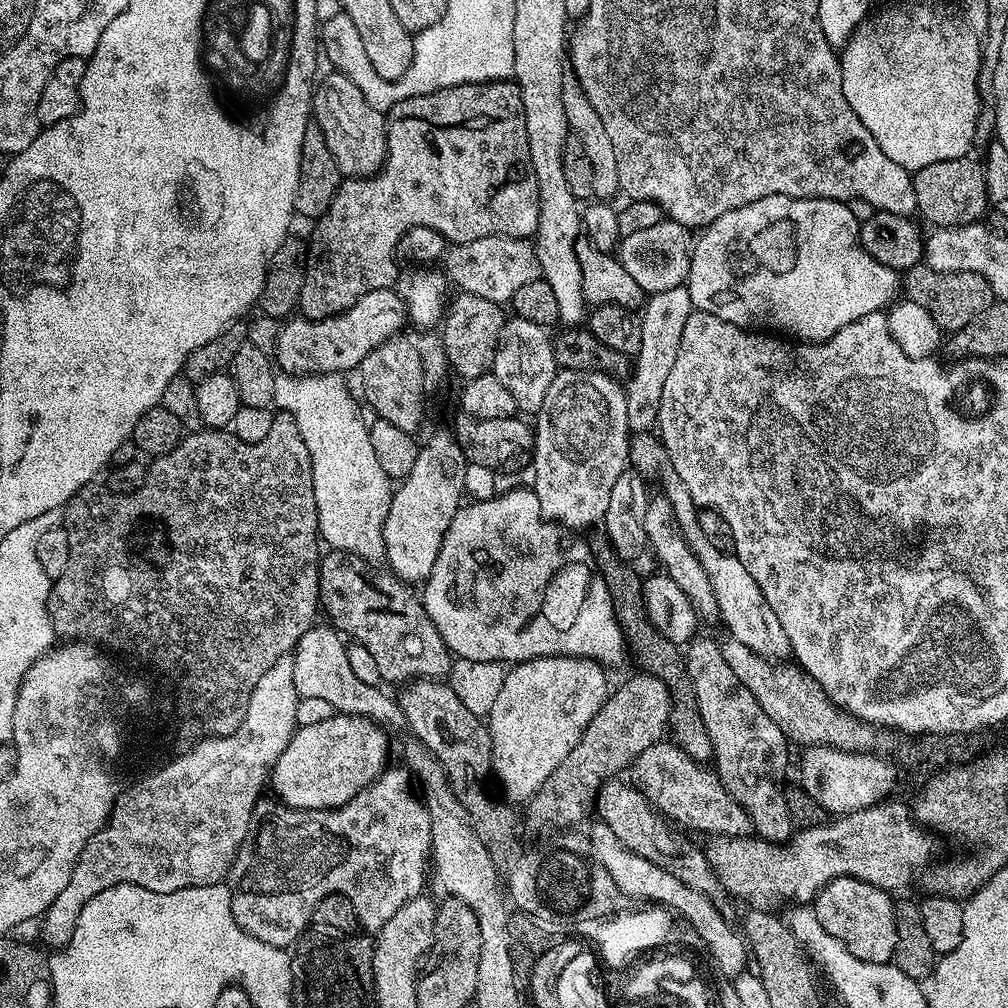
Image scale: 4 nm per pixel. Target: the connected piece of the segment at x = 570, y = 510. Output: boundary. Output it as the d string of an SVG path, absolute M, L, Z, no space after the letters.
M590 370L557 371L546 402L534 416L534 447L530 460L536 463L534 491L549 520L573 530L591 529L603 521L609 509L614 482L630 464L630 431L627 422L625 385L617 377Z

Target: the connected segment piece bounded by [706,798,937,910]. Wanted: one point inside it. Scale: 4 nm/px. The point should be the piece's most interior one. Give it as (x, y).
(883, 845)

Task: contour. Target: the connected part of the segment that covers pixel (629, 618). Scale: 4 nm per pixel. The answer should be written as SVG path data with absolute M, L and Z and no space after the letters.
M596 530L587 537L588 548L592 551L592 556L596 560L596 569L602 574L606 586L610 590L612 605L616 611L616 618L620 621L620 628L624 632L624 639L627 647L636 655L636 660L640 663L639 667L643 671L657 676L662 683L669 688L679 689L680 683L685 683L685 657L681 649L670 638L666 638L660 631L653 626L646 612L646 602L644 601L644 580L635 572L633 565L629 561L623 560L615 552L614 546L606 537L605 533Z

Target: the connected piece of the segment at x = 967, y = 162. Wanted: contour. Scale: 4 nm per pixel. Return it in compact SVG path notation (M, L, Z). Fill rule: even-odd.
M971 155L962 158L950 158L946 162L930 162L912 173L916 212L924 215L936 228L953 228L963 224L974 224L985 219L988 211L988 191L984 181L984 170L979 159L972 160Z

